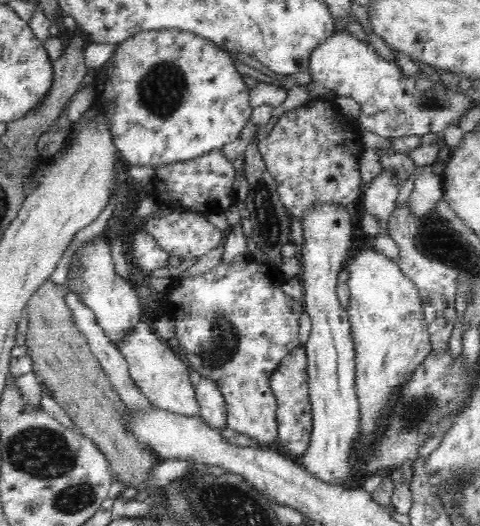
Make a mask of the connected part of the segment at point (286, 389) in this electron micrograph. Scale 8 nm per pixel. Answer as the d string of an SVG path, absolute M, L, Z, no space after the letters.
M298 344L292 352L284 356L277 371L270 376L270 385L279 402L278 441L282 450L293 457L304 455L312 438L313 410L309 397L307 366L306 347Z

